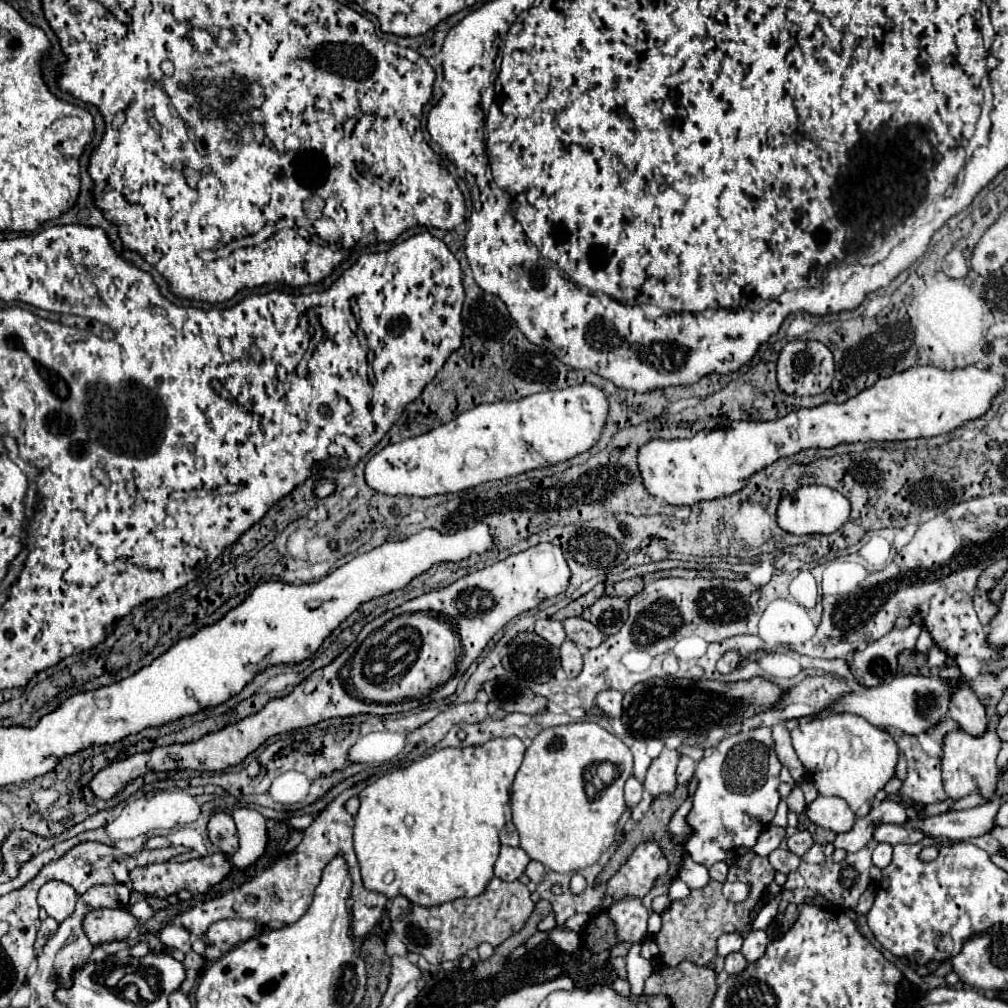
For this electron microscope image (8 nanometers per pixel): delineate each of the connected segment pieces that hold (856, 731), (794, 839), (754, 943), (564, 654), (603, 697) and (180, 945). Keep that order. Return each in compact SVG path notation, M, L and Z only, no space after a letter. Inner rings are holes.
M829 714L825 718L801 720L799 726L791 730L791 738L809 782L815 784L821 796L843 798L855 816L865 816L871 810L875 794L895 776L899 758L895 740L861 716ZM853 740L857 740L857 748Z
M803 830L803 832L795 832L793 836L789 836L787 844L789 844L791 852L795 852L797 856L803 856L813 846L813 838L811 838L809 830Z
M755 930L755 932L749 932L745 942L743 942L743 948L741 948L741 954L745 956L747 962L755 962L759 960L763 954L765 954L765 948L767 948L767 934L763 930Z
M565 640L561 646L561 664L569 678L575 678L583 670L583 654L571 640Z
M605 690L597 696L597 706L605 712L607 718L621 718L621 700L623 700L621 692Z
M165 926L161 932L159 932L159 938L161 942L165 942L167 946L171 948L177 948L181 952L191 952L191 940L189 940L189 932L183 928L183 926Z

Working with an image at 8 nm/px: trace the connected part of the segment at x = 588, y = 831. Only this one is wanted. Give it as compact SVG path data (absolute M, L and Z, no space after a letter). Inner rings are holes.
M573 722L539 732L527 748L513 782L511 810L513 824L521 838L521 848L531 860L561 874L579 872L595 864L615 840L617 822L625 812L623 784L631 776L631 770L631 750L595 722ZM557 744L561 744L561 748L557 748ZM599 762L615 764L619 776L597 800L589 800L585 794L583 770Z

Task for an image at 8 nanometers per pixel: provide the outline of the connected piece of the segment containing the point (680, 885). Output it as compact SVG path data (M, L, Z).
M675 878L675 880L669 884L669 892L667 892L667 896L669 896L671 900L681 900L681 898L687 898L689 894L691 894L691 890L687 888L687 884L685 884L683 880Z

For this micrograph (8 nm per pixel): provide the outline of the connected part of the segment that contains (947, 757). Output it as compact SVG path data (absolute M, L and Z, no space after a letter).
M997 714L989 716L989 728L985 732L985 736L981 738L971 738L969 734L965 734L963 730L955 730L949 732L945 736L945 744L943 744L943 784L945 784L945 792L949 798L959 800L965 798L973 792L979 792L983 798L993 800L995 798L995 786L999 780L999 768L997 768L997 754L1001 748L1001 740L995 734L995 726L999 722Z

